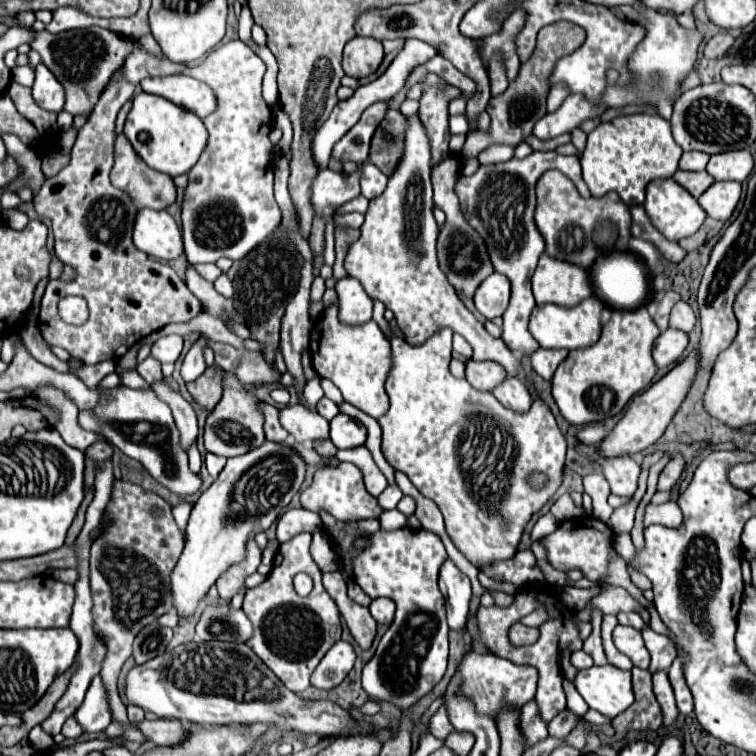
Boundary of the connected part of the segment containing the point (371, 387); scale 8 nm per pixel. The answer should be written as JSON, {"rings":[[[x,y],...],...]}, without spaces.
{"rings":[[[337,304],[321,314],[315,330],[311,332],[311,358],[313,368],[321,378],[331,380],[347,402],[363,410],[365,414],[379,418],[389,410],[385,380],[391,372],[391,346],[381,328],[369,320],[363,326],[345,326],[337,318]]]}

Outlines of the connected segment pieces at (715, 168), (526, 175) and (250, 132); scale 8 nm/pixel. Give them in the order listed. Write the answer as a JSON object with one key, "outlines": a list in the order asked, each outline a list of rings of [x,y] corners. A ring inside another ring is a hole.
{"outlines":[[[[735,150],[735,152],[723,152],[723,154],[713,154],[707,172],[715,180],[735,180],[743,182],[753,170],[753,158],[749,150]]],[[[533,152],[523,160],[511,158],[509,162],[479,166],[473,176],[461,176],[455,192],[461,200],[461,208],[465,206],[465,218],[471,222],[475,230],[485,238],[491,262],[495,272],[505,274],[511,280],[511,302],[503,314],[503,334],[501,340],[513,352],[521,352],[523,356],[531,356],[539,344],[529,332],[531,310],[535,308],[535,298],[531,292],[531,274],[537,266],[539,256],[545,250],[545,242],[533,222],[535,212],[535,184],[547,170],[563,172],[571,182],[575,182],[579,194],[589,198],[587,184],[581,178],[581,166],[577,156],[561,156],[557,152]]],[[[233,40],[213,50],[199,66],[193,68],[187,66],[183,72],[209,84],[217,94],[217,110],[203,120],[209,132],[209,142],[199,162],[187,172],[189,184],[183,194],[183,214],[181,214],[185,256],[189,264],[217,262],[223,256],[231,260],[241,260],[263,240],[271,238],[271,234],[277,230],[281,222],[281,210],[273,198],[273,166],[269,160],[269,152],[273,146],[269,142],[273,118],[271,108],[265,104],[261,96],[261,80],[265,74],[265,64],[249,46],[245,46],[241,40]]]]}

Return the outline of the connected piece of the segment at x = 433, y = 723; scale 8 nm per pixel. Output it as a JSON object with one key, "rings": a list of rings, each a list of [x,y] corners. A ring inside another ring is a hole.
{"rings":[[[443,698],[441,708],[439,708],[439,710],[437,710],[437,712],[431,716],[431,720],[429,720],[429,732],[431,732],[435,738],[439,738],[439,740],[445,740],[449,734],[457,732],[457,730],[451,726],[451,722],[449,722],[445,698]]]}

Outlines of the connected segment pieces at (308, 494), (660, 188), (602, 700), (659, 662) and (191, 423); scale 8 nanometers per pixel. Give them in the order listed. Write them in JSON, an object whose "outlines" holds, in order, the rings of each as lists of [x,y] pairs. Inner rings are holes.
{"outlines":[[[[341,462],[337,468],[319,468],[315,472],[313,484],[301,492],[301,506],[313,512],[319,510],[327,510],[331,516],[335,516],[337,520],[363,520],[363,518],[379,518],[379,514],[383,512],[381,506],[377,504],[377,498],[371,496],[365,490],[363,484],[363,472],[351,464],[351,462]]],[[[667,178],[667,180],[653,180],[649,182],[647,186],[647,200],[645,200],[645,210],[653,222],[653,226],[667,238],[667,240],[681,240],[681,238],[687,238],[687,236],[693,236],[703,220],[707,218],[705,210],[699,206],[697,198],[693,198],[691,194],[687,194],[687,190],[679,188],[677,182],[673,178]]],[[[611,664],[579,670],[575,688],[589,704],[589,708],[609,718],[615,718],[617,714],[627,710],[635,700],[631,672],[619,670]]],[[[645,622],[645,628],[643,628],[643,640],[645,640],[645,646],[651,654],[649,672],[667,670],[671,666],[671,662],[675,660],[675,656],[677,656],[671,640],[667,636],[661,636],[661,634],[653,632],[647,622]]],[[[157,382],[151,386],[155,390],[155,394],[159,398],[163,398],[169,406],[171,406],[171,412],[173,412],[173,418],[175,418],[175,424],[181,432],[181,446],[183,450],[187,452],[191,448],[191,444],[197,440],[197,416],[191,408],[191,404],[187,400],[181,398],[181,394],[173,392],[167,382]]]]}

